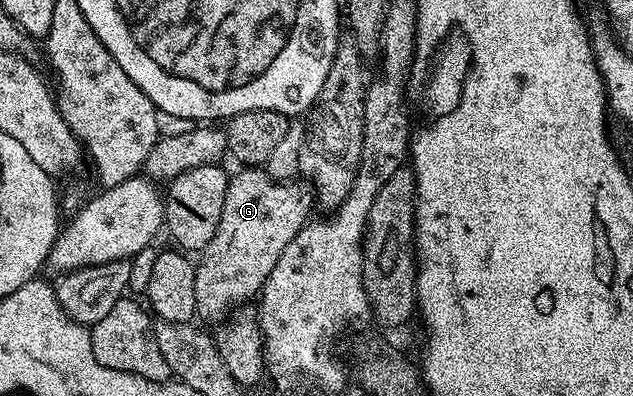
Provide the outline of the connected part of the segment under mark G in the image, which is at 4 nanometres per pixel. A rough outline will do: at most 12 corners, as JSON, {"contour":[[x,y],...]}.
{"contour":[[248,166],[195,261],[196,316],[263,288],[309,223],[307,183]]}

